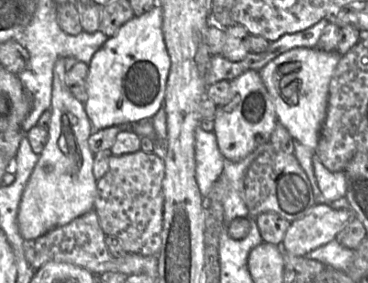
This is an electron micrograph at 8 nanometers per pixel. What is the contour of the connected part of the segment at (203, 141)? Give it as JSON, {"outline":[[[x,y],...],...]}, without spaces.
{"outline":[[[199,125],[195,130],[195,178],[203,197],[224,170],[225,158],[221,154],[214,132],[206,132]]]}

